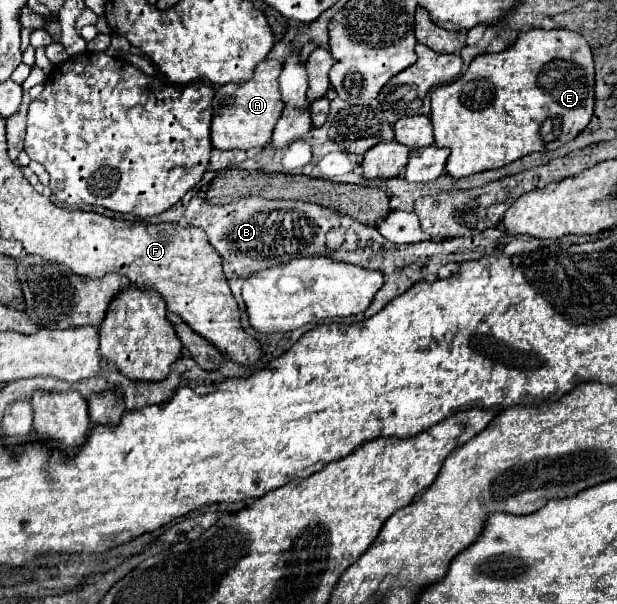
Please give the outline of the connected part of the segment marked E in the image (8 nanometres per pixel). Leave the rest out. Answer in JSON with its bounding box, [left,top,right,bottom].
[431,29,593,179]

